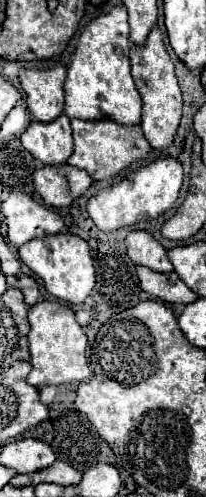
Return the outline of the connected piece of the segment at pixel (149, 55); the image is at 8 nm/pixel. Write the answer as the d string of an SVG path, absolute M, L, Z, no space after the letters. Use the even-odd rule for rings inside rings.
M153 26L153 30L147 36L147 42L143 46L131 44L131 76L135 80L135 86L143 98L143 114L141 114L141 128L147 138L147 142L157 148L165 150L177 132L179 120L181 120L181 90L175 78L175 66L165 50L161 30Z

